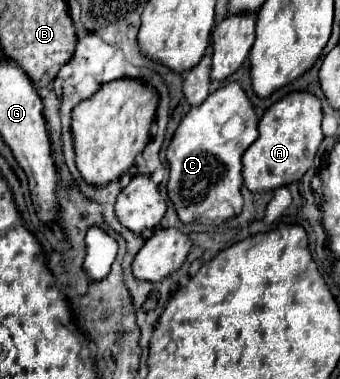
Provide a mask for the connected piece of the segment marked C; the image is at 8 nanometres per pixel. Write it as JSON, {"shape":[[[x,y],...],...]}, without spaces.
{"shape":[[[228,82],[214,90],[200,106],[192,106],[182,118],[166,150],[170,162],[168,196],[182,222],[222,222],[242,208],[242,154],[258,138],[258,116],[240,82]]]}

